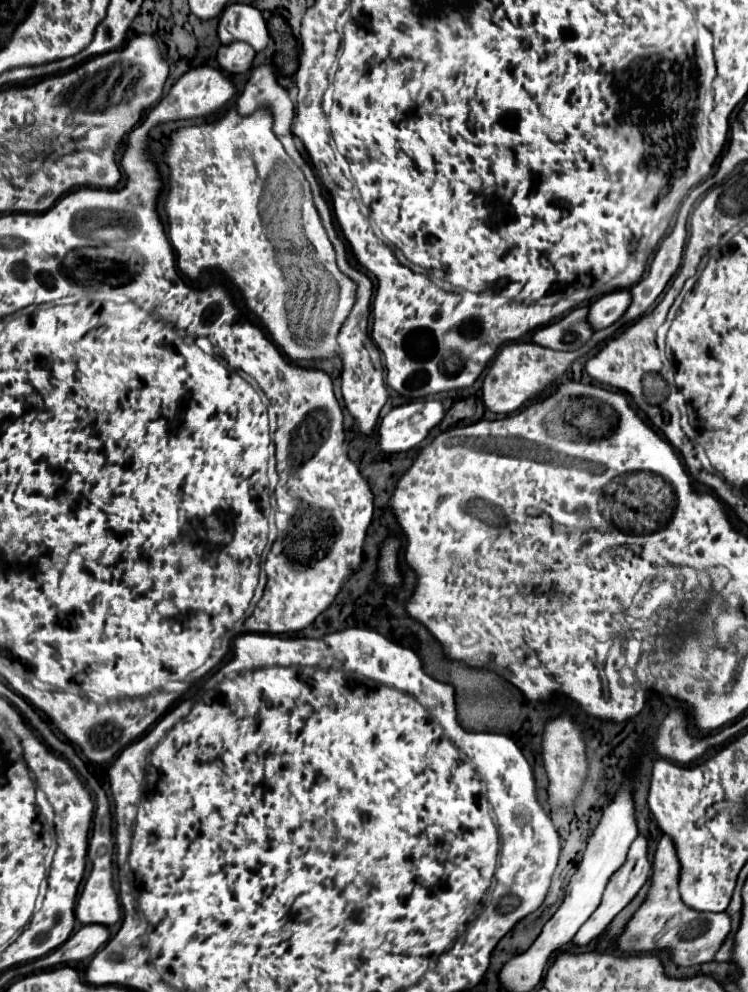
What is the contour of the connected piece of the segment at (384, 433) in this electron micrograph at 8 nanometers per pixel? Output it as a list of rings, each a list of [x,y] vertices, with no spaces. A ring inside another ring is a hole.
[[[417,400],[393,408],[377,426],[381,452],[395,454],[415,448],[437,426],[445,410],[435,400]]]

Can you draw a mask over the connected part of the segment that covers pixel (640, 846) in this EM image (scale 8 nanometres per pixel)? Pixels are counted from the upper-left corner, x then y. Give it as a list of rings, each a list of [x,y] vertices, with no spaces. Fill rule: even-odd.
[[[637,836],[635,842],[631,844],[629,852],[627,852],[627,858],[623,862],[623,866],[609,878],[605,890],[603,890],[603,896],[601,896],[601,904],[597,906],[597,910],[589,916],[589,920],[577,930],[577,934],[571,938],[571,944],[577,946],[577,948],[583,948],[587,946],[591,940],[595,940],[605,928],[607,924],[631,902],[631,898],[639,892],[639,888],[647,882],[649,878],[649,872],[651,872],[651,862],[647,858],[647,838],[645,836]]]

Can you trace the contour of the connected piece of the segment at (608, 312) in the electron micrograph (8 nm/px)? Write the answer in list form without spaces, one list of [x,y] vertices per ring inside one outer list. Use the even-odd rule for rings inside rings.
[[[627,290],[611,292],[611,294],[597,298],[593,304],[589,304],[589,312],[587,312],[589,326],[593,330],[603,330],[603,328],[611,326],[619,318],[619,314],[623,314],[623,310],[627,310],[629,302],[631,302],[631,296]]]

